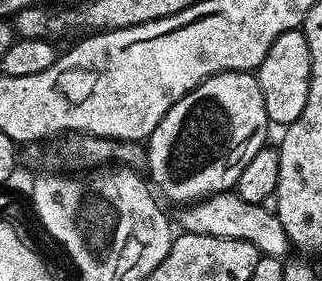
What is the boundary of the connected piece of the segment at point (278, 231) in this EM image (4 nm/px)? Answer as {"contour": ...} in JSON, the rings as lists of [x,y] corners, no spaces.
{"contour":[[[221,191],[218,195],[208,195],[205,199],[187,206],[182,215],[183,232],[191,231],[212,237],[228,237],[236,241],[248,241],[256,245],[263,255],[271,255],[277,259],[286,257],[292,251],[288,233],[284,233],[284,225],[280,225],[280,217],[274,214],[269,206],[261,203],[249,203],[230,191]]]}

